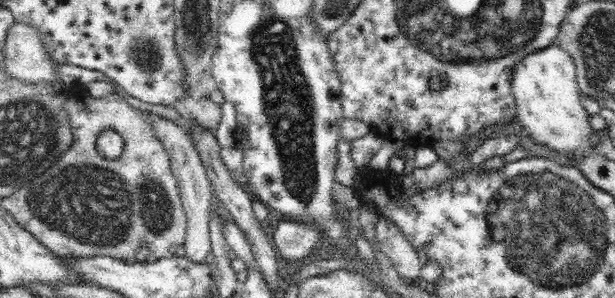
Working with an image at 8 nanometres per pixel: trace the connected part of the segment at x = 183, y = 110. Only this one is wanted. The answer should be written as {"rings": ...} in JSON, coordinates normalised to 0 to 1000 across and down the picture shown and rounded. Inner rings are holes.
{"rings":[[[302,322],[293,349],[286,349],[285,369],[289,369],[299,399],[319,403],[348,446],[353,443],[364,396],[361,352],[346,342],[335,322]]]}

